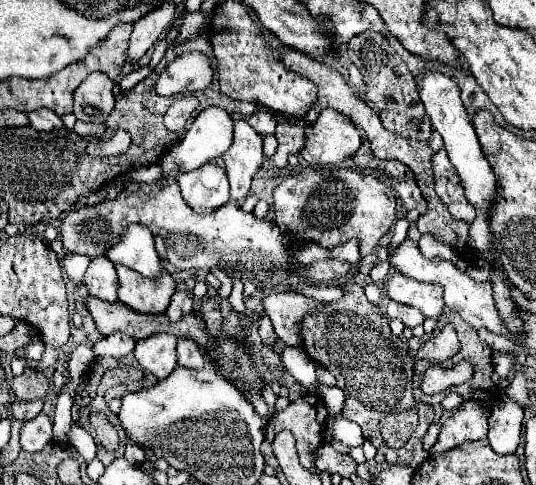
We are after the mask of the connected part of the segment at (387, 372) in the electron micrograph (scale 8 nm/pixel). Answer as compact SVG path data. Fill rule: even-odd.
M344 284L344 298L330 302L324 312L314 312L302 320L302 338L308 356L328 368L336 380L338 388L346 394L344 418L360 424L362 434L370 440L380 454L386 456L390 464L406 464L418 468L428 452L424 452L422 439L434 420L431 405L416 402L412 394L412 372L414 364L408 356L408 346L400 336L394 336L390 330L390 318L384 312L368 302L364 288L360 284ZM408 410L418 412L418 426L413 434L396 432L396 416ZM376 422L380 422L380 434L376 434Z

